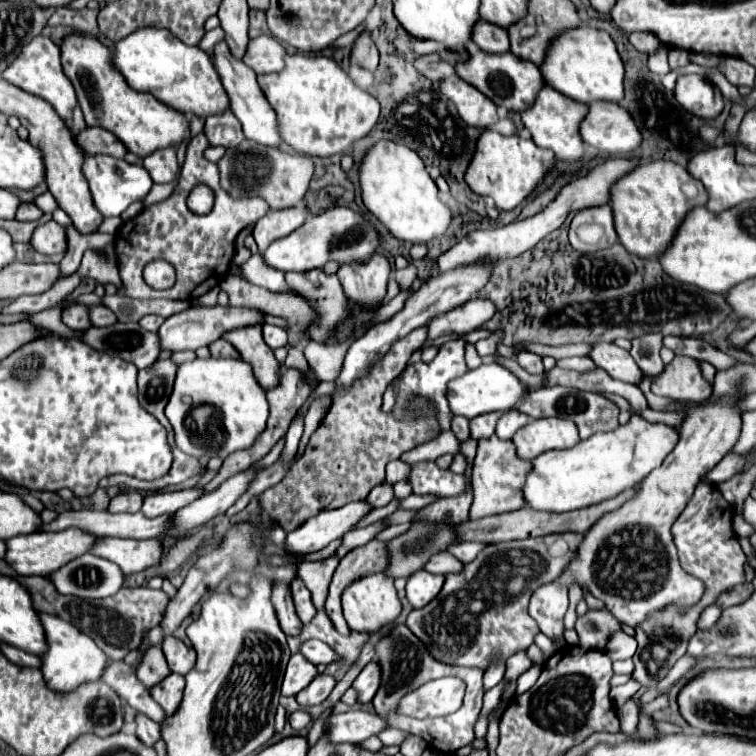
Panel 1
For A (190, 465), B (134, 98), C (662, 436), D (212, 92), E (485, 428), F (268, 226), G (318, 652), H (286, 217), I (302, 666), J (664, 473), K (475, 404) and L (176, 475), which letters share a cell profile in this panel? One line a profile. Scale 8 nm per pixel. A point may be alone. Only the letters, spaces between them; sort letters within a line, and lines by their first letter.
A L
B
C
D
E
F H
G
I
J
K

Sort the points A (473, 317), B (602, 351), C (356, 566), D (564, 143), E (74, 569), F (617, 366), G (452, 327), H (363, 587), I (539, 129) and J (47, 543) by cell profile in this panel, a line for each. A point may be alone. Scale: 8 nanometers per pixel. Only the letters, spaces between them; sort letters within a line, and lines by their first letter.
A G
B F
C
D I
E
H
J

